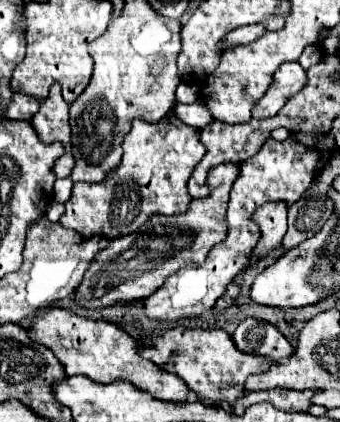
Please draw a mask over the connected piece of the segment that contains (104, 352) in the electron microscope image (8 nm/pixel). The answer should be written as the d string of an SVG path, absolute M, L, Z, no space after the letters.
M51 309L43 315L37 315L35 323L29 327L31 339L47 345L55 357L63 363L65 373L71 375L85 375L99 383L113 383L119 379L127 379L137 387L151 391L153 397L173 403L185 403L189 399L189 389L177 375L171 375L163 367L157 367L153 361L141 357L141 349L137 339L125 333L121 327L107 323L85 319L73 315L65 309Z

